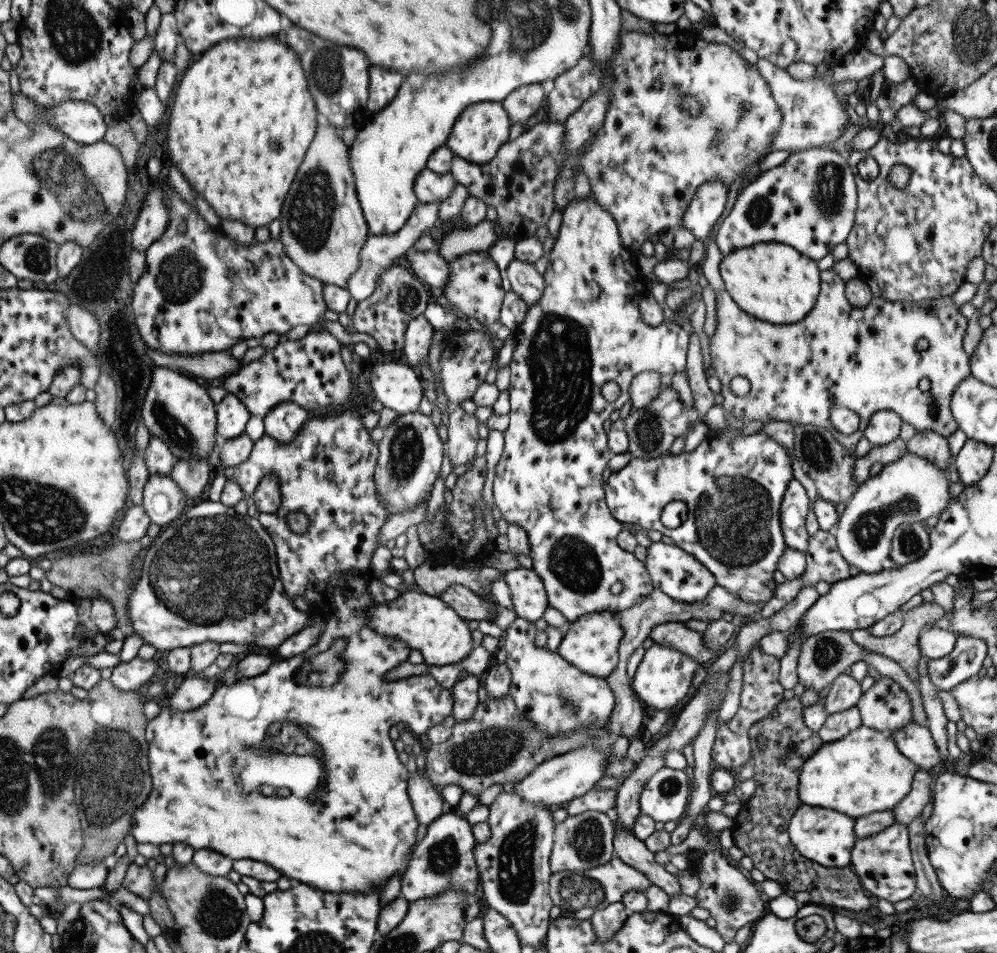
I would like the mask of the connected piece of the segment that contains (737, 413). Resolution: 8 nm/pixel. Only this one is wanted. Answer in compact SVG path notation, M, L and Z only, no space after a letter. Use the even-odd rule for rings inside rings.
M823 270L819 272L819 290L816 296L814 305L811 310L796 323L789 324L771 324L756 318L747 316L733 299L729 296L727 291L716 292L715 297L715 329L709 339L709 356L711 359L710 372L719 380L720 394L723 397L723 402L720 406L723 410L731 413L733 417L739 419L743 423L751 421L769 422L769 421L783 421L789 422L791 425L795 424L811 424L816 427L824 428L832 433L832 437L837 440L840 445L843 445L853 456L855 444L861 436L864 436L863 430L869 421L869 418L879 410L889 410L895 412L901 422L912 424L916 431L931 431L940 434L947 438L951 432L957 429L957 423L951 417L949 411L950 396L955 390L957 384L961 383L964 378L970 375L968 356L963 352L962 338L966 331L966 318L961 316L958 311L958 306L950 299L950 294L946 296L938 296L937 298L922 299L917 301L895 301L891 302L879 297L872 297L872 299L863 307L854 307L844 295L844 281L833 272L833 270ZM735 376L743 376L749 382L749 390L743 396L736 396L729 389L729 380ZM835 404L836 406L844 406L845 408L855 412L858 417L858 429L855 433L850 435L838 434L838 430L834 430L831 421L829 421L829 407Z

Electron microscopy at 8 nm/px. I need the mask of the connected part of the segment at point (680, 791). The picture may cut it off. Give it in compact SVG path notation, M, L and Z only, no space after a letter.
M661 768L655 771L643 785L639 793L639 812L654 822L669 822L672 820L677 822L682 818L688 806L689 782L687 781L687 774L684 770L677 771L671 768Z

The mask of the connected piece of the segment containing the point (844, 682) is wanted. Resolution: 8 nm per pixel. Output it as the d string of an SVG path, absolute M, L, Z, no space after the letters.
M847 672L842 673L830 684L825 694L825 702L823 702L823 708L827 714L841 712L856 706L862 694L860 684L848 676Z

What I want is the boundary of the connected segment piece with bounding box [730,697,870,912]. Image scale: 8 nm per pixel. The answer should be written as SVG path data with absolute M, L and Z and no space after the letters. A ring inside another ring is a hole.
M799 699L777 704L770 714L752 724L748 730L751 741L751 764L756 787L754 793L742 803L742 808L733 818L730 832L732 844L752 860L766 879L775 880L788 894L807 892L809 903L835 906L851 912L863 912L869 908L869 898L850 865L825 867L801 856L790 843L787 827L791 815L802 804L797 796L798 776L803 762L823 746L819 735L802 719L802 704ZM756 738L765 738L765 750L759 752L754 745Z

